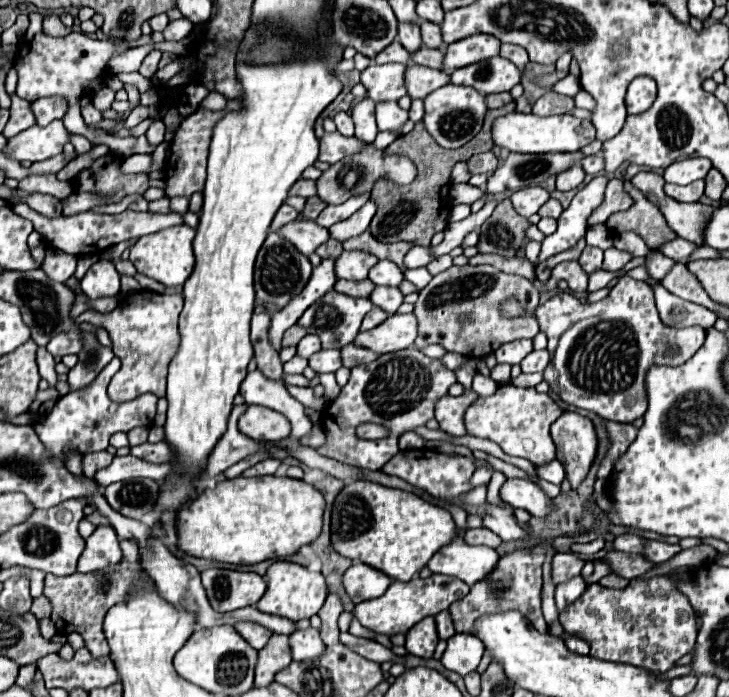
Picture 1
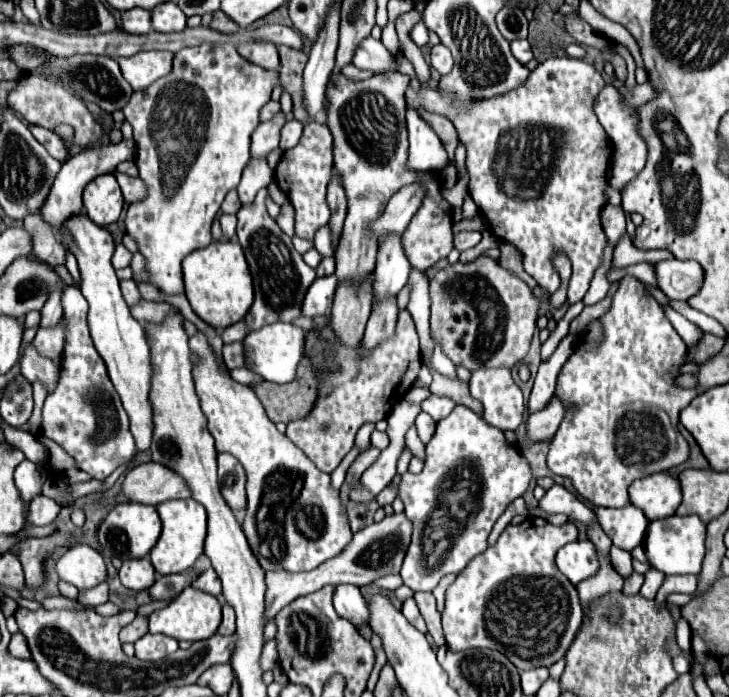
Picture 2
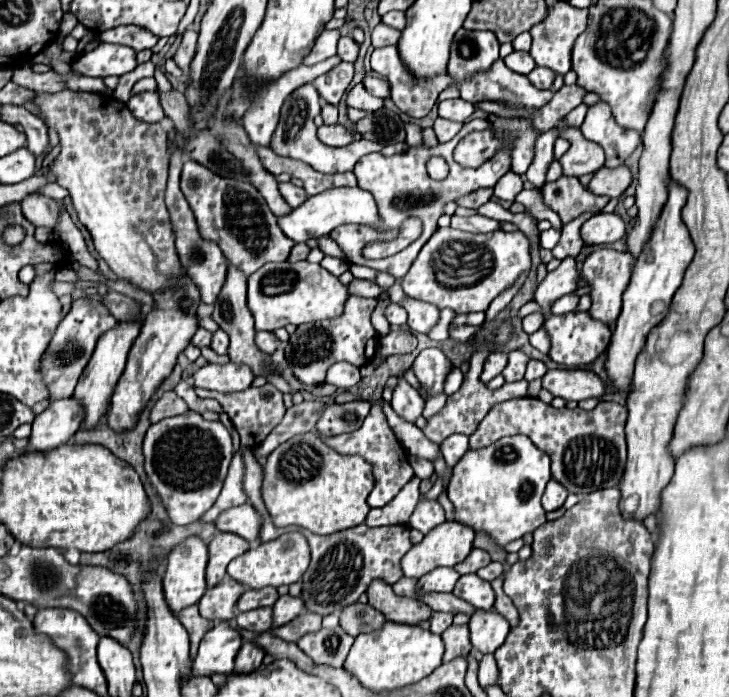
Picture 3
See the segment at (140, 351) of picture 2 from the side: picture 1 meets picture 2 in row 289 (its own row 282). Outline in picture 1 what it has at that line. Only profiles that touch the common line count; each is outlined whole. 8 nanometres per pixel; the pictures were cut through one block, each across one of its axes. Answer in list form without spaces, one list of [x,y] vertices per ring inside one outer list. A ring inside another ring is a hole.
[[[100,260],[92,264],[86,276],[80,280],[80,288],[88,298],[104,298],[120,292],[120,274],[114,264],[108,260]]]

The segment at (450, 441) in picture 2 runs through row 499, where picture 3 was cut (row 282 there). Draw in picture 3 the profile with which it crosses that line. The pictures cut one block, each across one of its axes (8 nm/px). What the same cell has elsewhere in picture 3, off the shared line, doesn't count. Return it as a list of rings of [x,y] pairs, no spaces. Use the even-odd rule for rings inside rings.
[[[438,228],[420,250],[400,286],[406,296],[432,302],[438,308],[452,308],[458,314],[484,312],[500,292],[512,288],[518,276],[530,268],[530,242],[522,232],[470,234],[456,228]],[[436,276],[446,280],[438,280]]]

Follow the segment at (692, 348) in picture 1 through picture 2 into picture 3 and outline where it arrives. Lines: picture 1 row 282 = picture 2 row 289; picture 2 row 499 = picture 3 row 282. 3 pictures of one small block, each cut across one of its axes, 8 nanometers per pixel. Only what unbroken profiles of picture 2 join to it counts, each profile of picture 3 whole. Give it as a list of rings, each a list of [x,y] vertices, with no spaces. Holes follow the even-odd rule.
[[[596,250],[592,252],[586,260],[584,260],[584,268],[582,268],[582,280],[584,284],[590,288],[590,298],[592,298],[592,306],[590,306],[590,316],[598,322],[604,322],[608,326],[614,326],[614,322],[620,316],[620,308],[622,308],[622,292],[628,286],[630,280],[630,272],[632,272],[632,254],[628,252],[618,252],[618,250]]]

